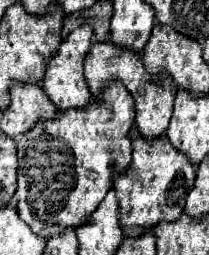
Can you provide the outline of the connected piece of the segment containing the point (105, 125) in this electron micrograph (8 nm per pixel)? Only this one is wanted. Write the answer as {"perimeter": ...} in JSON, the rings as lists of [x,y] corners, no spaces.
{"perimeter":[[[112,83],[108,87],[108,91],[104,91],[102,95],[104,103],[96,103],[92,101],[88,107],[84,109],[68,109],[66,113],[58,113],[56,119],[52,121],[42,121],[38,123],[28,135],[24,135],[22,139],[18,139],[18,189],[16,189],[16,211],[20,215],[20,219],[24,219],[24,223],[28,223],[28,227],[40,235],[42,239],[50,239],[50,237],[56,237],[60,233],[64,233],[66,229],[76,229],[84,223],[90,221],[90,215],[96,211],[96,207],[100,205],[100,201],[106,197],[108,189],[114,187],[114,171],[116,169],[118,173],[124,173],[130,163],[132,163],[132,145],[130,145],[130,133],[132,133],[132,127],[134,127],[134,111],[132,111],[132,95],[128,95],[128,91],[124,91],[124,87],[120,83]]]}

